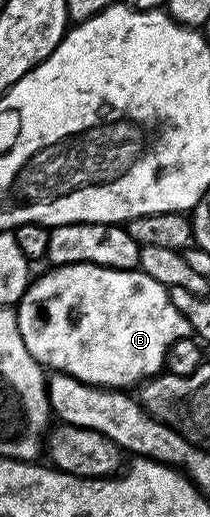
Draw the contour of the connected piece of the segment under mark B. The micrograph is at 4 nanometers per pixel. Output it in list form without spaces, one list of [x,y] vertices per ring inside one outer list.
[[[69,263],[66,267],[54,267],[46,270],[50,271],[44,272],[39,279],[37,276],[31,282],[29,289],[24,293],[24,297],[16,305],[16,310],[18,312],[20,337],[24,337],[24,345],[28,345],[28,353],[32,353],[35,361],[51,372],[71,375],[80,381],[91,383],[93,387],[130,389],[130,386],[133,388],[135,385],[141,384],[145,380],[153,379],[155,375],[159,374],[166,366],[166,350],[177,339],[185,339],[191,334],[188,321],[184,321],[184,317],[180,317],[180,309],[176,309],[176,305],[172,305],[168,288],[160,285],[160,281],[152,281],[152,277],[148,277],[140,269],[121,271],[111,267],[97,267],[95,263]]]

